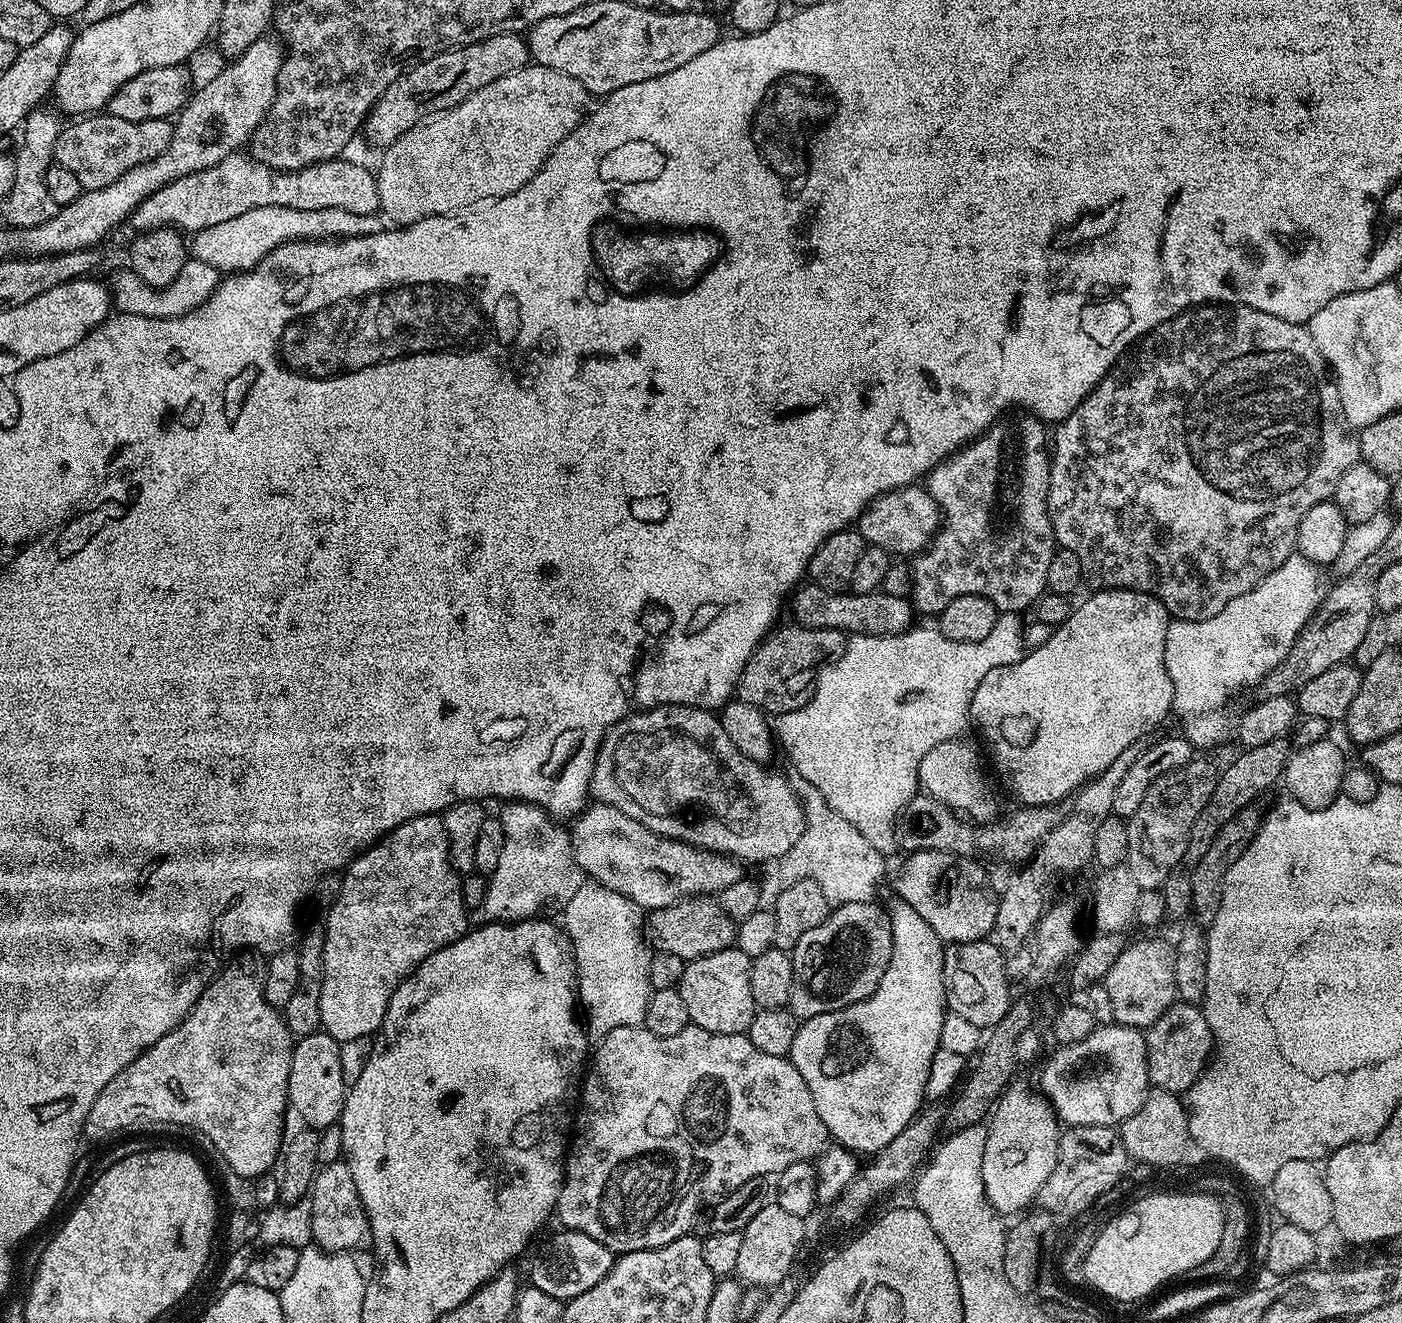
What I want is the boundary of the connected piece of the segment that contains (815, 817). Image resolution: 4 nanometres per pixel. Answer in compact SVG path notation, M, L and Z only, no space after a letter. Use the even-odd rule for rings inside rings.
M792 770L787 773L787 777L788 785L792 787L794 794L804 805L804 829L798 842L794 842L794 846L790 846L790 850L786 850L786 854L780 860L775 861L774 868L780 875L779 883L783 886L794 886L794 882L803 880L818 882L822 894L826 894L829 905L832 906L850 902L875 901L876 891L880 888L880 879L884 876L885 853L874 850L874 846L870 846L870 842L866 842L866 838L862 838L862 834L858 834L858 830L854 830L854 826L850 826L850 822L846 822L842 814L832 809L826 802L826 798L822 798L822 794L818 794L815 786L806 782L806 778L802 778L802 774Z

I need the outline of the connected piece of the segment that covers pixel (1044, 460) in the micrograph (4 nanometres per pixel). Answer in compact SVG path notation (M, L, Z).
M1008 414L996 421L970 444L959 448L936 465L926 477L928 493L942 513L942 527L932 543L911 561L910 599L917 613L939 614L954 598L978 594L996 607L997 613L1024 611L1044 595L1050 558L1057 550L1056 535L1048 517L1050 448L1044 445L1045 425L1031 414Z

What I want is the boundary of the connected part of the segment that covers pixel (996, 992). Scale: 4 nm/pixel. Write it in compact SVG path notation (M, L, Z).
M991 939L950 944L945 947L944 998L948 1012L967 1018L970 1022L974 1022L974 1026L978 1026L982 1030L991 1030L1002 1020L1014 1000L1013 994L1008 993L1008 983L1010 983L1010 977L1008 967L1004 965L1004 954L1000 950L1000 945Z

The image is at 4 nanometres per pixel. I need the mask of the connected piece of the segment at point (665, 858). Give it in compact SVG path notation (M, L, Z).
M589 803L571 824L572 849L585 877L629 896L645 910L670 906L687 896L716 896L742 878L741 861L651 832L613 804Z

